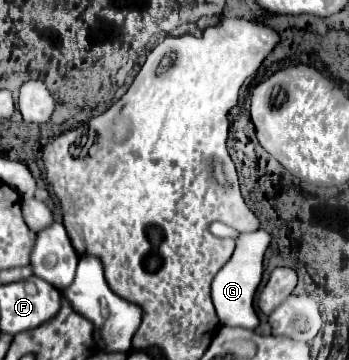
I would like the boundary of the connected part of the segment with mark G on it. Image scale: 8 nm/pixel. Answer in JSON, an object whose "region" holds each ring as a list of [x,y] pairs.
{"region":[[[258,229],[254,233],[244,233],[238,237],[238,245],[234,249],[234,255],[230,261],[216,273],[210,285],[212,303],[216,309],[216,315],[220,319],[220,325],[224,327],[244,327],[244,329],[256,329],[258,315],[254,311],[254,293],[262,281],[264,271],[264,253],[270,245],[272,237],[264,229]]]}

